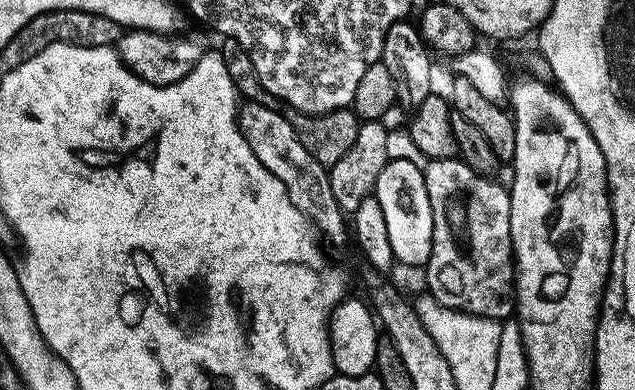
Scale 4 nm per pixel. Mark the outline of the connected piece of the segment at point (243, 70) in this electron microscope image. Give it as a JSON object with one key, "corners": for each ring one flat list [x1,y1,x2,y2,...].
{"corners":[[248,52,244,56,227,56,223,61,225,62,225,70,229,70,229,78,235,76,233,86,236,92,241,88,243,90,240,92,240,96,247,92,242,99,252,104,268,107,269,110,282,112,284,118,292,124,293,130,300,136,300,140,307,151,315,155,318,162,330,166,341,162,341,158,345,158,345,153,348,152,349,146,353,146,353,141,357,138,357,130,361,123,359,117,355,115,350,107,339,108,335,112,322,112,319,116,310,116,307,112,302,112,296,108,285,107,282,100,279,100,273,94,269,94,260,86,259,80,251,80,251,71,255,67]]}

